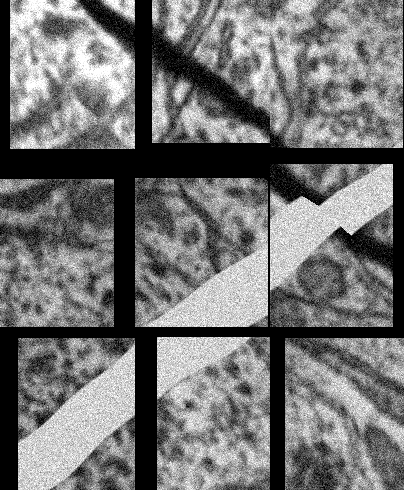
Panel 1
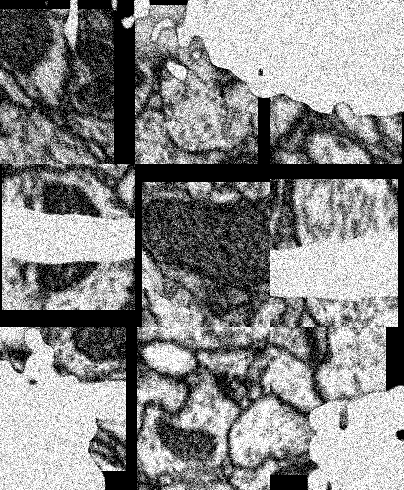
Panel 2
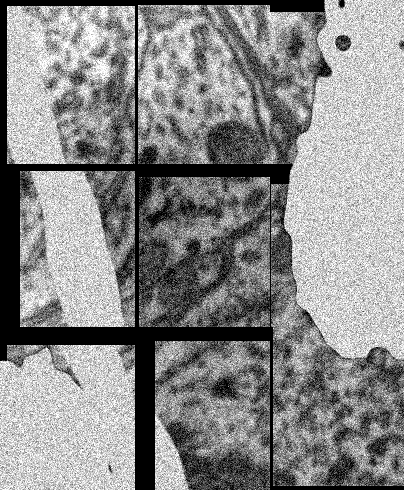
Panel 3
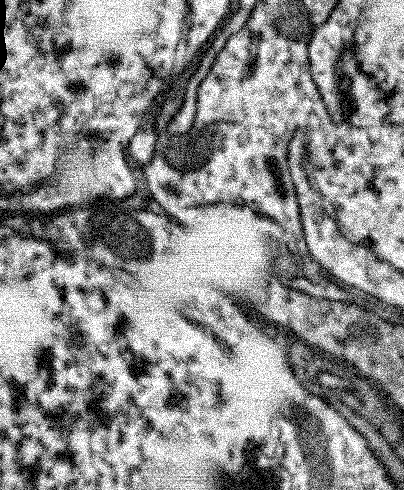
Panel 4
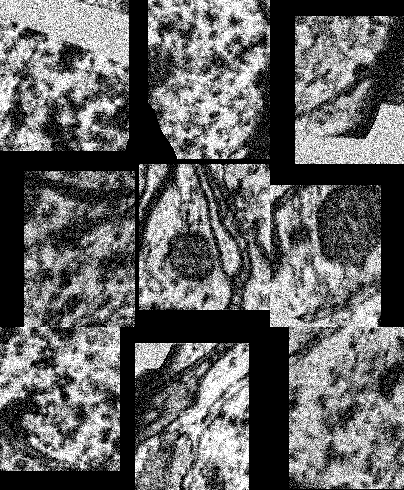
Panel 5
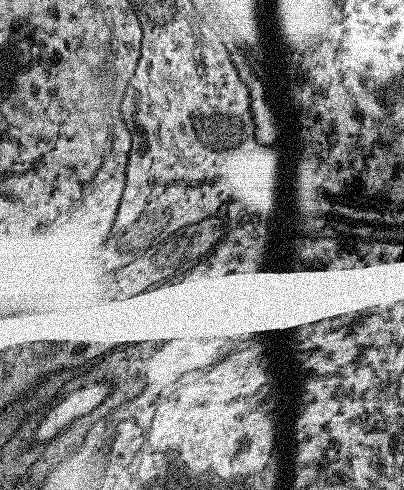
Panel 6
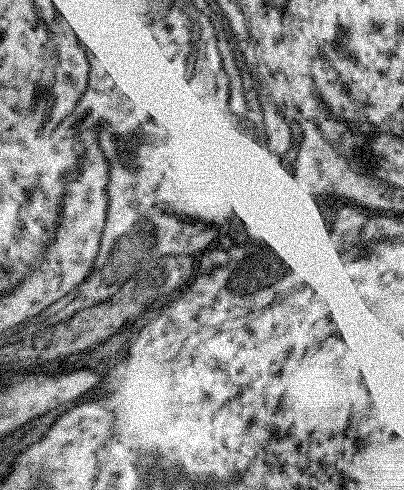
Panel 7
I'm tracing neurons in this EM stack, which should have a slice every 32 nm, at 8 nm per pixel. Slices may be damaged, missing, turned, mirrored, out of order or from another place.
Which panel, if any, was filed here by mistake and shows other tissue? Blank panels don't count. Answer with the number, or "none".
2

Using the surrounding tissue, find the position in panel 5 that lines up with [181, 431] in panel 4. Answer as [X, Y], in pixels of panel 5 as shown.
[334, 451]

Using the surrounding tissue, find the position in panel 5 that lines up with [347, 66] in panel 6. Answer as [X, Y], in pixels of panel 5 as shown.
[102, 357]

